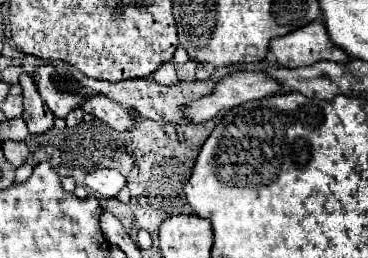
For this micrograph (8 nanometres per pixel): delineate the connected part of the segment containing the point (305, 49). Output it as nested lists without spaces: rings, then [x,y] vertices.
[[[321,20],[311,22],[287,36],[271,40],[271,54],[275,54],[283,68],[311,66],[319,60],[345,62],[351,58],[345,50],[331,42]]]

